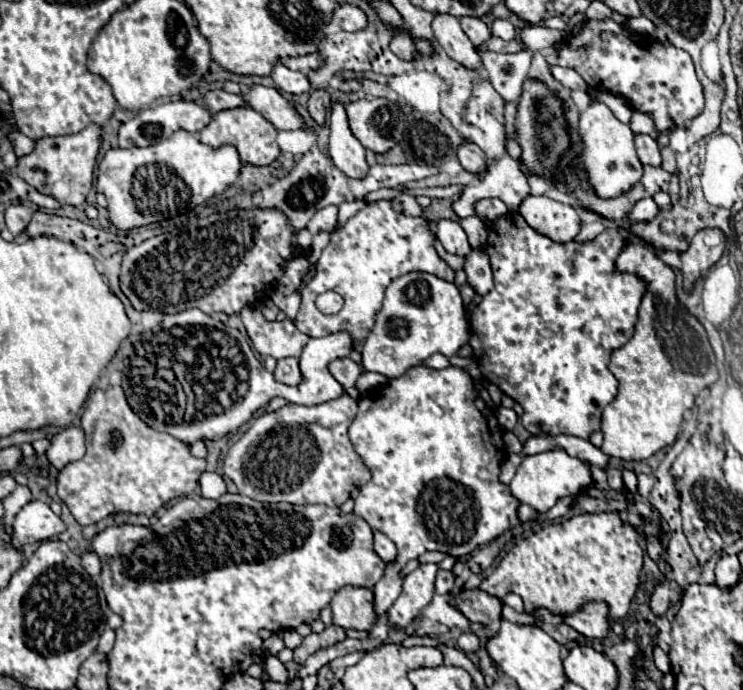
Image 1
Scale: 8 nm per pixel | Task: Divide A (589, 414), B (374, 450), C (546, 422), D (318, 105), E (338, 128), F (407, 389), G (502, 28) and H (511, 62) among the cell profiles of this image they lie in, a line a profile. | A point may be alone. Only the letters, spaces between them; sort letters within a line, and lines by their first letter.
A C
B F
D
E
G
H

